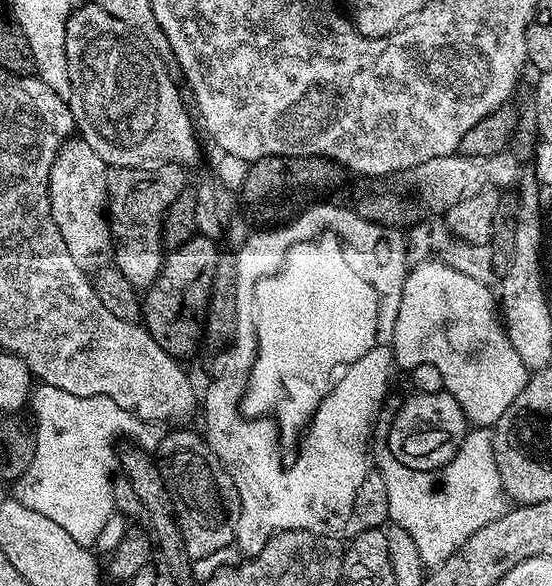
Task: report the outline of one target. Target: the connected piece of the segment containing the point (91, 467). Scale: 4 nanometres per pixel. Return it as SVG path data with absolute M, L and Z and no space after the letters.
M39 384L28 405L31 410L34 408L36 451L32 467L16 482L18 501L60 523L76 543L93 546L96 535L104 531L104 523L116 512L113 489L119 454L114 451L114 444L121 437L131 437L135 446L146 451L157 450L164 436L163 426L141 421L111 397L68 395L68 391L51 385Z

